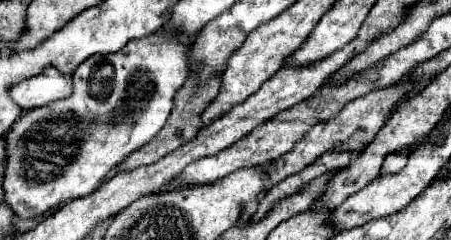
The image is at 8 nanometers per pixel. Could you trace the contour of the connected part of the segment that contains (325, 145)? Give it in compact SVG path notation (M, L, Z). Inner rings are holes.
M400 81L388 89L382 89L382 91L374 91L374 93L368 93L364 97L358 97L354 101L350 101L336 117L328 119L328 121L322 121L318 123L312 131L306 133L306 137L294 147L294 151L290 151L288 155L282 155L280 159L276 159L272 165L270 165L270 181L266 185L266 189L274 187L276 183L280 183L282 179L286 179L288 175L300 171L302 167L310 165L318 155L322 155L324 151L330 151L332 147L340 147L340 149L360 149L362 145L370 143L376 133L384 127L384 121L386 121L386 113L402 99L402 95L406 95L406 91L410 91L410 85L406 81Z

